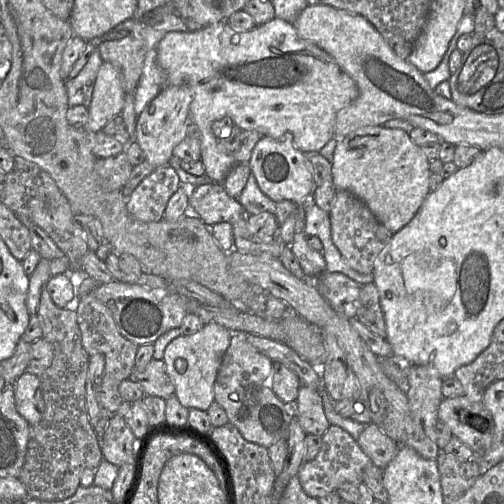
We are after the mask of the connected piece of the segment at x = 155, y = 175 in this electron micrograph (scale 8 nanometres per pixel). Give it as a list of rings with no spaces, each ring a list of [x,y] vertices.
[[[170,164],[155,168],[127,198],[127,210],[143,222],[161,221],[169,199],[180,186],[180,178]]]

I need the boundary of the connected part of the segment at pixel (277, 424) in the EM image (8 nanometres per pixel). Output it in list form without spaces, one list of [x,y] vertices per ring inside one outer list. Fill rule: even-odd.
[[[232,334],[214,383],[214,398],[245,440],[268,449],[281,439],[287,440],[293,407],[283,403],[271,389],[273,362],[247,341],[247,334]]]

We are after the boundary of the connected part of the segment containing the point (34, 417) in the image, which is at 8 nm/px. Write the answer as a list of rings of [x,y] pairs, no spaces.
[[[23,372],[14,383],[14,399],[17,412],[30,425],[35,425],[42,419],[45,403],[38,375]]]

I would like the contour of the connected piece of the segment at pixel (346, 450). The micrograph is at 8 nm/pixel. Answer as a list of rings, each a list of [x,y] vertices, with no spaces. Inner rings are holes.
[[[330,425],[322,437],[321,447],[317,456],[311,461],[305,461],[298,472],[298,478],[304,492],[314,498],[319,498],[346,482],[362,483],[362,473],[368,464],[373,464],[363,452],[357,441],[344,429]]]

